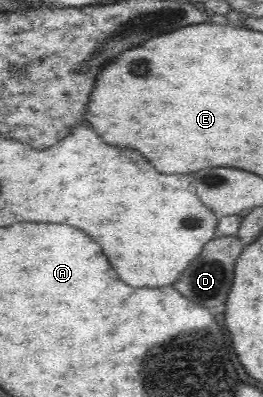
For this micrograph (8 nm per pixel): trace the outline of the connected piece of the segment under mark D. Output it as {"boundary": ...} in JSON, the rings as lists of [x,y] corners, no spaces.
{"boundary":[[[215,237],[210,240],[204,248],[202,254],[196,256],[188,268],[180,274],[180,278],[174,282],[174,288],[184,294],[190,302],[198,304],[198,306],[206,306],[206,308],[216,308],[216,306],[224,306],[228,300],[228,290],[232,288],[232,282],[235,275],[235,265],[237,259],[242,254],[245,245],[240,243],[240,239],[234,237]]]}

